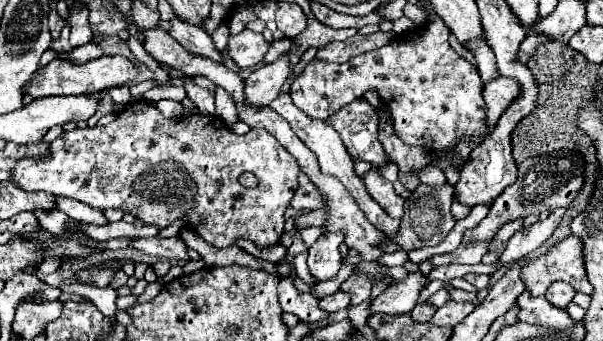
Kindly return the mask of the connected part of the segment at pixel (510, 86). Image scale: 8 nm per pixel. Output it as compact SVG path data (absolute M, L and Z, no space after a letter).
M498 77L484 87L484 101L486 101L486 107L488 107L490 129L494 129L498 117L518 97L518 91L520 91L518 83L514 79L506 79L506 77Z

